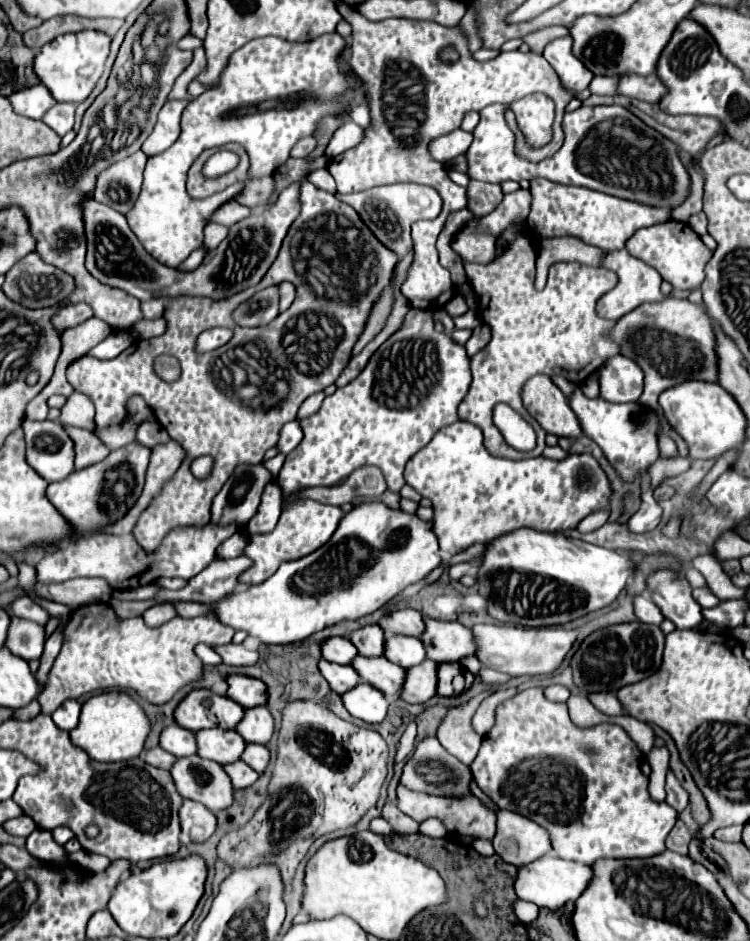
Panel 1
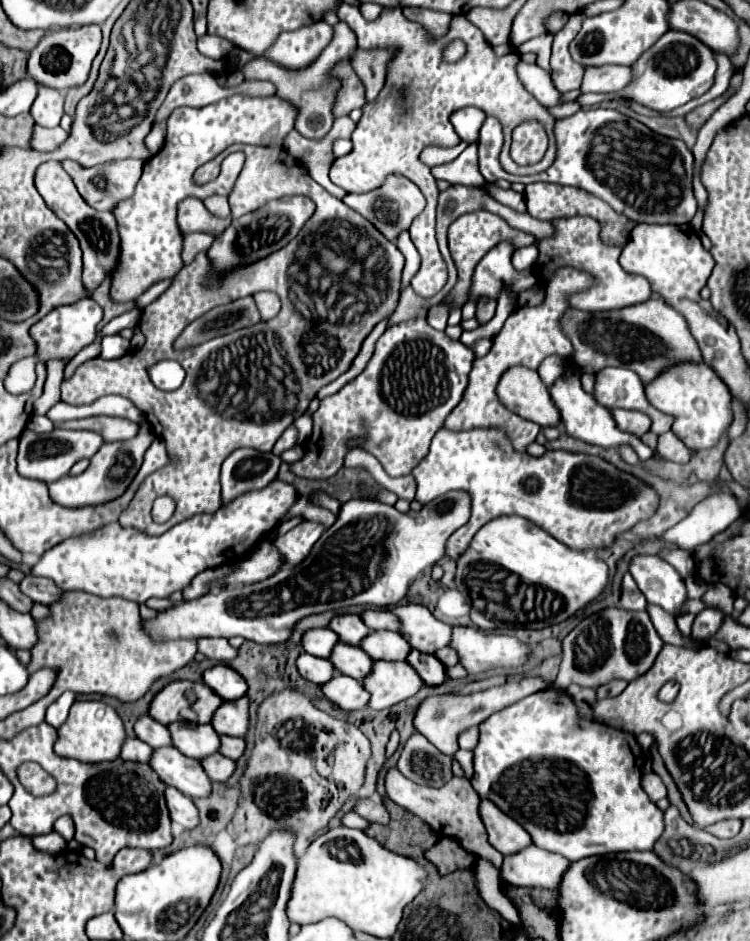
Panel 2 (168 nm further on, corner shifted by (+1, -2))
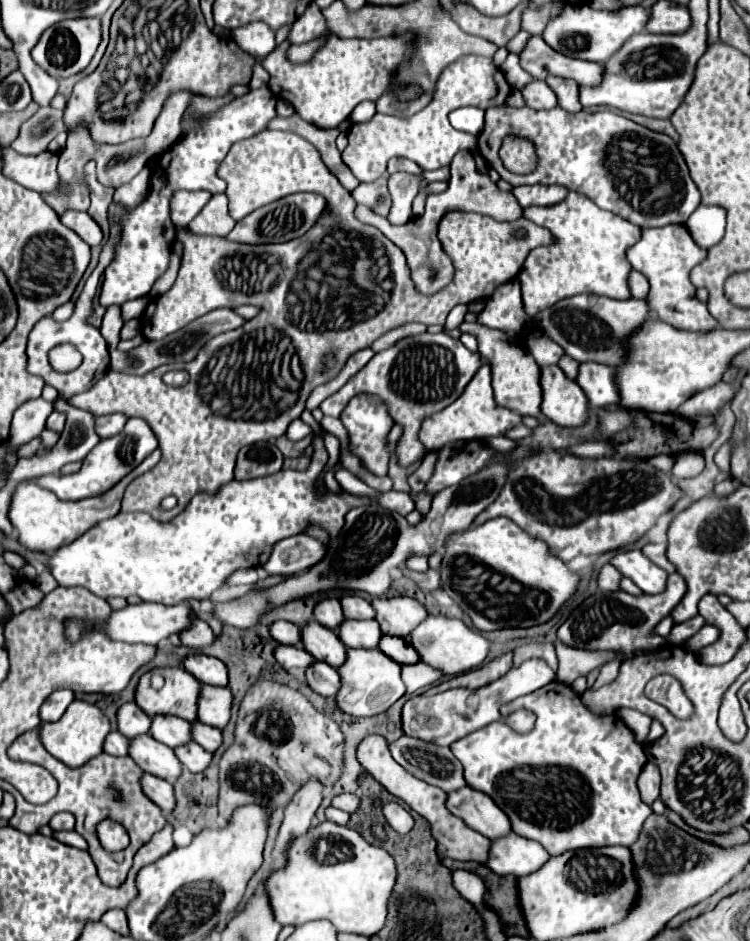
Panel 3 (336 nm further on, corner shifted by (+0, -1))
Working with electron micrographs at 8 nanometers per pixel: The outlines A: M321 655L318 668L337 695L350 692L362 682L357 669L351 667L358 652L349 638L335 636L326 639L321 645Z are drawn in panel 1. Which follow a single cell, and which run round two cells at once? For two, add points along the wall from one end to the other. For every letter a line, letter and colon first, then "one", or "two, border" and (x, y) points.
A: two, border (322, 658), (338, 664), (351, 665)

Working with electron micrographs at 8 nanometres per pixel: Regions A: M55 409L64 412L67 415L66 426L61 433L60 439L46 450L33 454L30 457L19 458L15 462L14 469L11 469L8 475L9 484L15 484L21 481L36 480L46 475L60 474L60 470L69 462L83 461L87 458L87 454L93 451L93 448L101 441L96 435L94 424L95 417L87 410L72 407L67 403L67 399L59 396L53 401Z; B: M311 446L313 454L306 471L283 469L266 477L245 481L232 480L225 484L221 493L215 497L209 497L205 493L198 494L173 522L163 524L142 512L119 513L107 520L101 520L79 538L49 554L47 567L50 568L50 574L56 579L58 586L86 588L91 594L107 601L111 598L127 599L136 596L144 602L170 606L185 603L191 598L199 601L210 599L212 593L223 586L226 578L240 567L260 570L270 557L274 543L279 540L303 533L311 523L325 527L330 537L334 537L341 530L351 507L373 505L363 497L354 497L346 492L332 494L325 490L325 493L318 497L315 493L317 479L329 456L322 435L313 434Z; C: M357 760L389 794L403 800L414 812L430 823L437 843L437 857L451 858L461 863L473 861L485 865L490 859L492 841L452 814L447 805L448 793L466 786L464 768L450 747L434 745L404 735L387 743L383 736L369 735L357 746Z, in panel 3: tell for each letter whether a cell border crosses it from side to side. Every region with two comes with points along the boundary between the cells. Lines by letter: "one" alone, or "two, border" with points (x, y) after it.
A: one
B: one
C: two, border (389, 743), (388, 749), (390, 754), (411, 775), (436, 785), (447, 793)

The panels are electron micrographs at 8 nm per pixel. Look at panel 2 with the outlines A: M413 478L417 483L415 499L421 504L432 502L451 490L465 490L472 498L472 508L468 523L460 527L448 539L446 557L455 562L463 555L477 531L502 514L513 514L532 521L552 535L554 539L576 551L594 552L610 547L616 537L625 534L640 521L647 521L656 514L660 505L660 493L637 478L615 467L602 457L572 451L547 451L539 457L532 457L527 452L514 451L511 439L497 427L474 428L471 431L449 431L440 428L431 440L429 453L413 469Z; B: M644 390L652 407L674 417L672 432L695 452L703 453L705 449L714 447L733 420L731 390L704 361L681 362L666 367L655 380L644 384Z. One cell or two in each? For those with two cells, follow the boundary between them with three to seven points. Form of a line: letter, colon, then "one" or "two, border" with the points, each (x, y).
A: one
B: one

